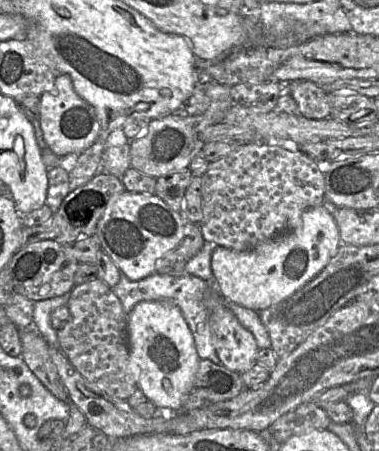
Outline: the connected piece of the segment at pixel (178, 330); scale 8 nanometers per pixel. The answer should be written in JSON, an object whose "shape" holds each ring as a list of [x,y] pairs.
{"shape":[[[142,301],[128,317],[128,347],[130,369],[137,388],[158,408],[157,416],[175,415],[184,398],[192,391],[199,366],[193,335],[180,311],[172,301]]]}

